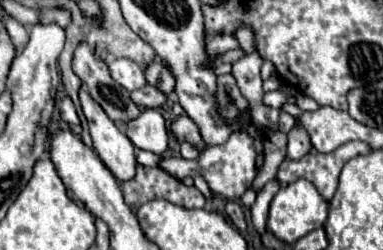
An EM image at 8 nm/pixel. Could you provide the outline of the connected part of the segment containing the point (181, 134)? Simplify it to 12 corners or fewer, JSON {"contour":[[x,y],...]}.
{"contour":[[179,116],[171,130],[179,142],[187,140],[197,150],[203,148],[199,130],[189,116]]}

